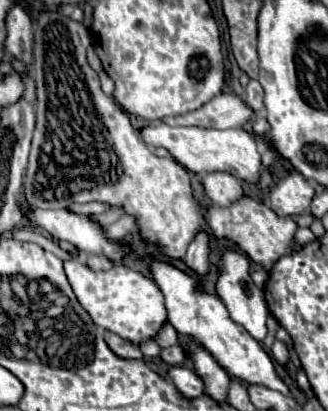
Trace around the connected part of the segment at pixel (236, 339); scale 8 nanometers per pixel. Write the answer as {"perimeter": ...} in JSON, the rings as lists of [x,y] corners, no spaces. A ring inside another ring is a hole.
{"perimeter":[[[153,261],[151,271],[153,271],[153,277],[155,277],[155,281],[157,281],[157,285],[159,285],[159,289],[165,297],[165,307],[167,307],[167,313],[169,313],[167,319],[179,333],[195,337],[197,341],[205,343],[205,347],[209,347],[209,351],[213,351],[213,357],[235,379],[239,379],[243,383],[265,385],[269,389],[281,391],[283,395],[289,395],[289,389],[287,389],[285,381],[277,375],[275,363],[265,353],[261,343],[255,341],[241,325],[233,323],[233,319],[229,319],[229,313],[225,311],[225,305],[215,295],[201,293],[199,281],[195,277],[191,277],[191,275],[179,271],[177,267],[173,267],[169,263],[163,263],[163,261]]]}

